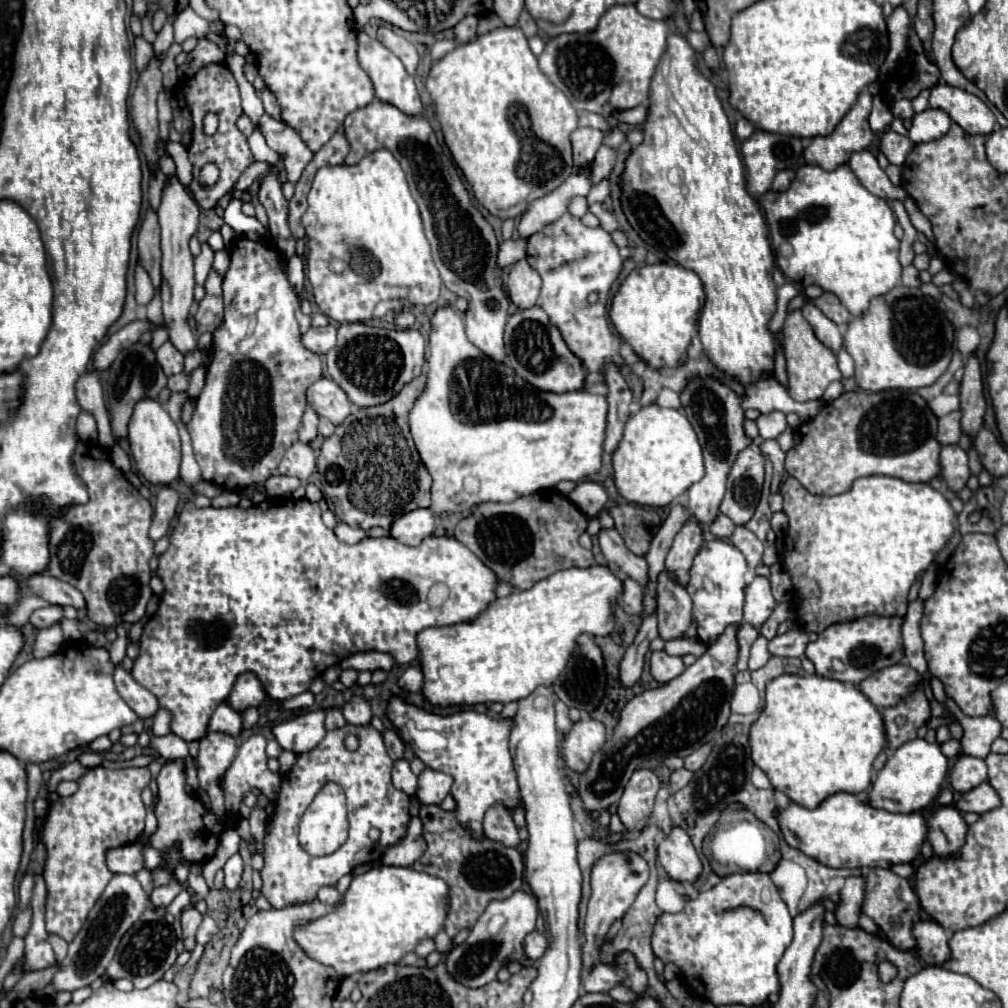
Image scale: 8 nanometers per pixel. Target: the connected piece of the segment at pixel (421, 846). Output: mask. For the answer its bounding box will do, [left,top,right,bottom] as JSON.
[382,816,426,866]

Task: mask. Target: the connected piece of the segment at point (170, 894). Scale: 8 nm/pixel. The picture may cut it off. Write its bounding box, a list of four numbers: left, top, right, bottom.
[150,878,184,908]

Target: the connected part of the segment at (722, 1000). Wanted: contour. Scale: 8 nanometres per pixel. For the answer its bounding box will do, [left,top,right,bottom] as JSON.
[652,874,792,1006]

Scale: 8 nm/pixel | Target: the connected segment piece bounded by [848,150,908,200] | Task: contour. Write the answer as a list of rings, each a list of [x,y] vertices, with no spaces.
[[[862,150],[858,154],[852,154],[848,166],[854,172],[854,176],[858,178],[858,182],[862,182],[862,186],[872,194],[876,194],[884,200],[890,200],[890,198],[904,200],[908,196],[904,188],[898,188],[898,186],[890,184],[886,172],[878,166],[878,160],[872,152]]]

